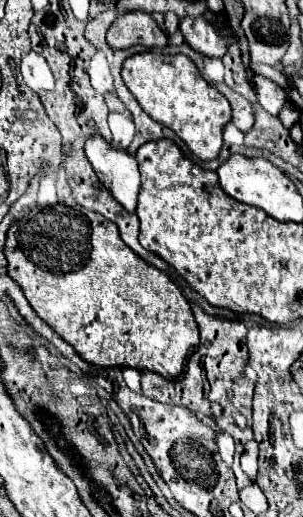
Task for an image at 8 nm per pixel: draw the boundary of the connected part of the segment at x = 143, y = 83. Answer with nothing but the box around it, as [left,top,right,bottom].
[122,51,230,159]

